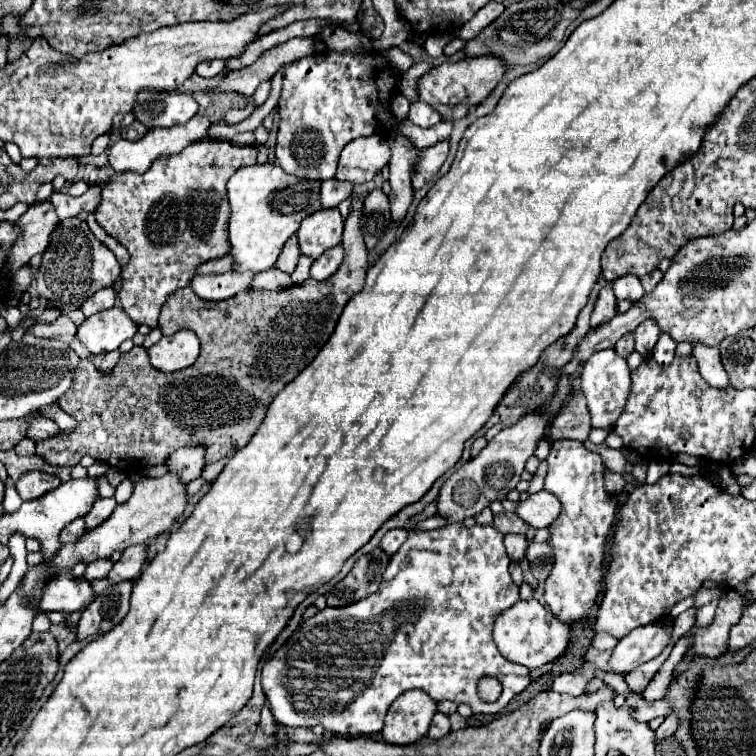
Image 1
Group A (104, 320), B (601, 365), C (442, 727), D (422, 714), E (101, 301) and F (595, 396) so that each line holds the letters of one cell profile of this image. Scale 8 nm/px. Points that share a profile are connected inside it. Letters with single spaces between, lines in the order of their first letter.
A
B F
C
D
E

